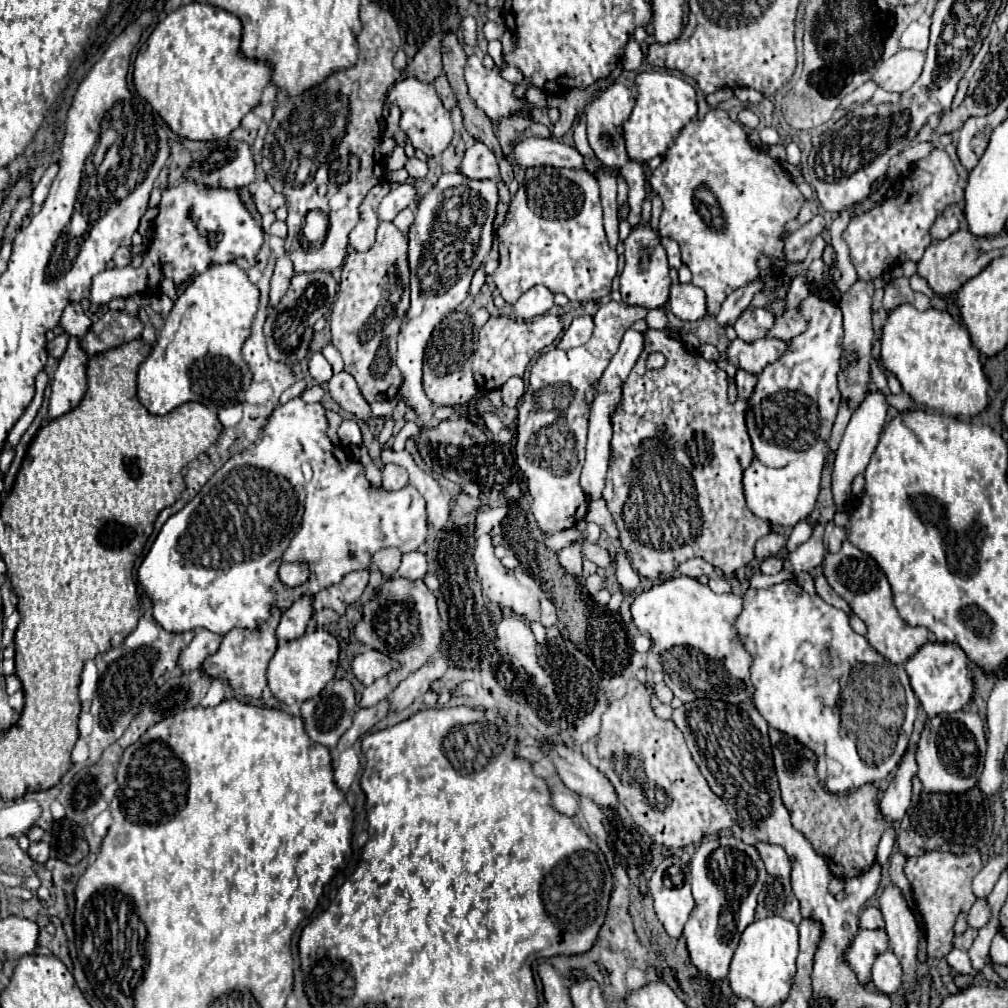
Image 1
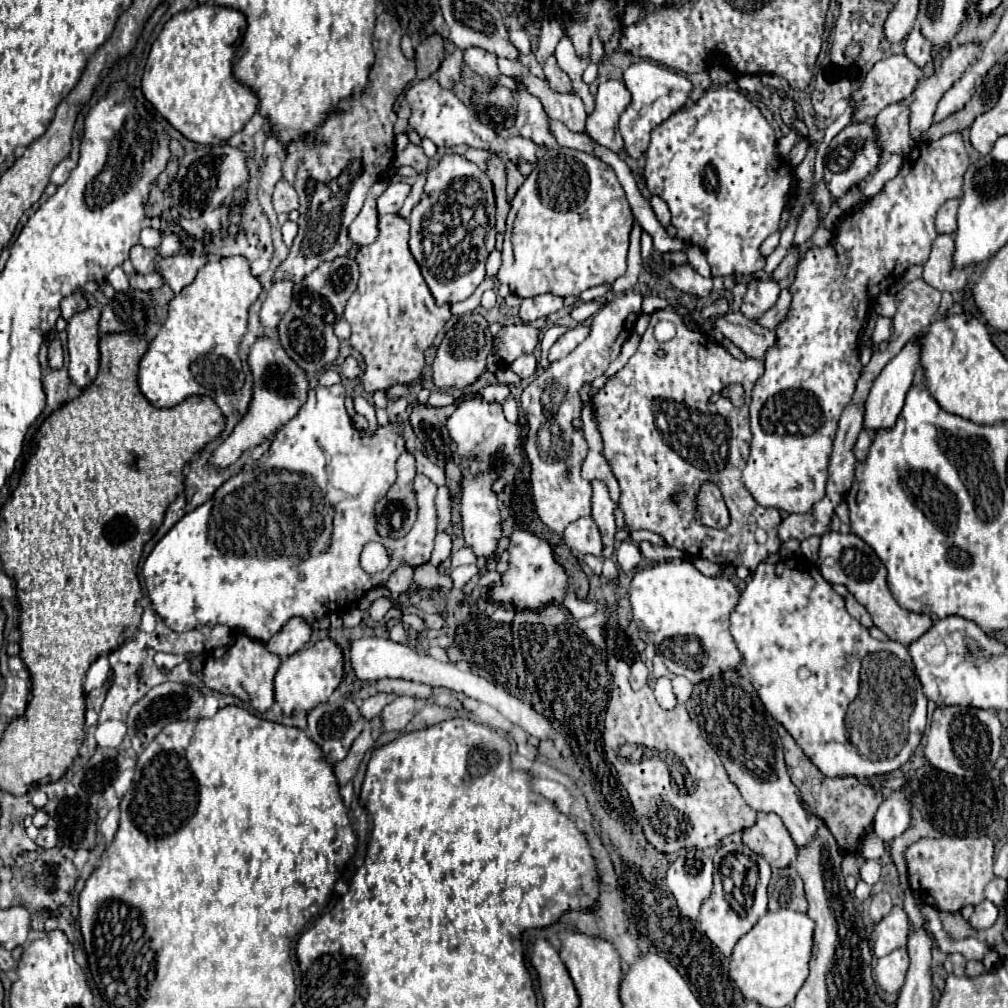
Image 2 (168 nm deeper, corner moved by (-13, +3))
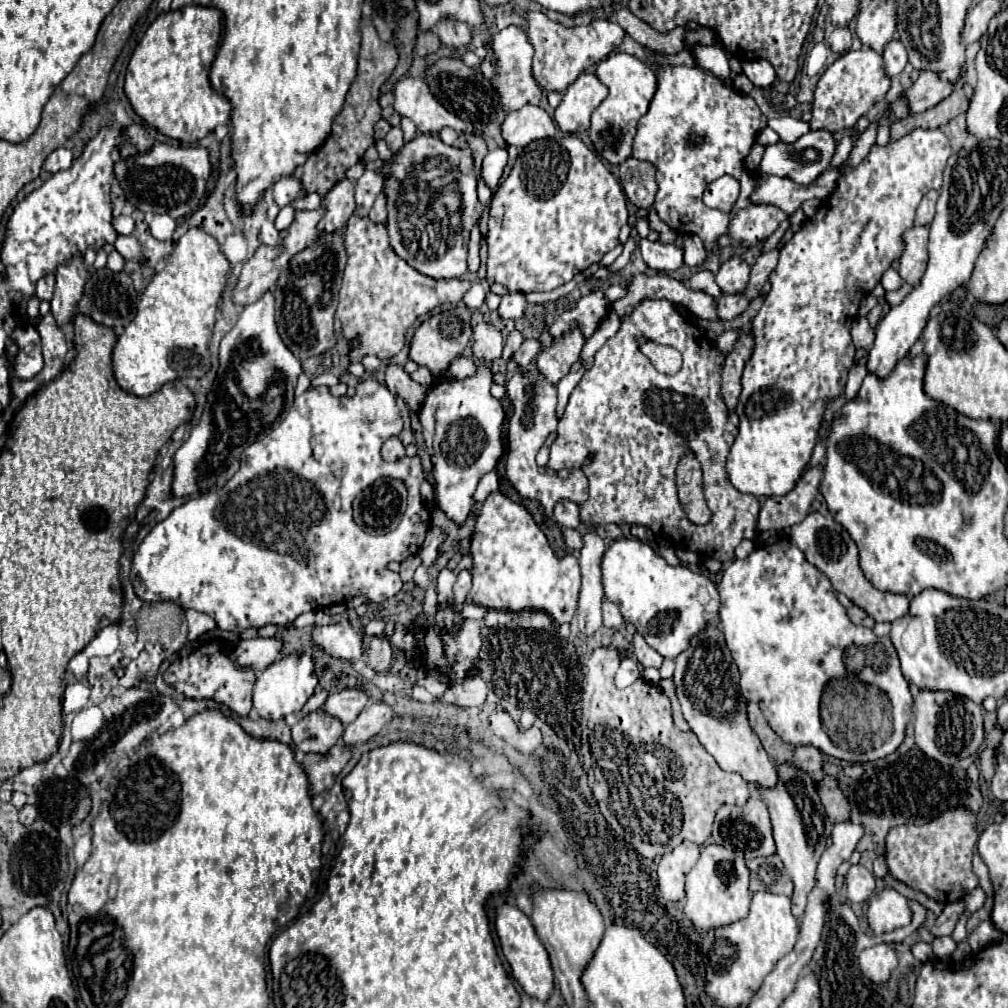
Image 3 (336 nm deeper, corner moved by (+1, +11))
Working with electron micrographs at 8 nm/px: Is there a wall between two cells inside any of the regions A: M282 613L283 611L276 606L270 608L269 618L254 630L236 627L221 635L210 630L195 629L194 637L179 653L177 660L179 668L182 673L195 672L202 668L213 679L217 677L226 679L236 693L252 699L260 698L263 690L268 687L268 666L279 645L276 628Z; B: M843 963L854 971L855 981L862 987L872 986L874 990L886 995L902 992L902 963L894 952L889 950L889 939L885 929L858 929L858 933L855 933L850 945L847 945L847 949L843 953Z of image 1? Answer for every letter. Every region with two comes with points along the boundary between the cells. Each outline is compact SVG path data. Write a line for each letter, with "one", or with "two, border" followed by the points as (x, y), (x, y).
A: two, border (223, 635), (217, 650), (202, 663), (203, 668)
B: two, border (888, 950), (883, 951), (873, 962), (870, 971), (870, 985)

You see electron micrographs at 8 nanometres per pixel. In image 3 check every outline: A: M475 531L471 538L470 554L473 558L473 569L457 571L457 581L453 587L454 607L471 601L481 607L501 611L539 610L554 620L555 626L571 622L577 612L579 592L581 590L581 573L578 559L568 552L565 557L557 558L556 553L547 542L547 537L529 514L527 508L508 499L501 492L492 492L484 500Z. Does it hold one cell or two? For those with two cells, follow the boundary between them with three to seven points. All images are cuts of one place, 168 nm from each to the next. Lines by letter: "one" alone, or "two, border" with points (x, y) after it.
A: two, border (470, 571), (471, 586), (468, 594), (469, 600)

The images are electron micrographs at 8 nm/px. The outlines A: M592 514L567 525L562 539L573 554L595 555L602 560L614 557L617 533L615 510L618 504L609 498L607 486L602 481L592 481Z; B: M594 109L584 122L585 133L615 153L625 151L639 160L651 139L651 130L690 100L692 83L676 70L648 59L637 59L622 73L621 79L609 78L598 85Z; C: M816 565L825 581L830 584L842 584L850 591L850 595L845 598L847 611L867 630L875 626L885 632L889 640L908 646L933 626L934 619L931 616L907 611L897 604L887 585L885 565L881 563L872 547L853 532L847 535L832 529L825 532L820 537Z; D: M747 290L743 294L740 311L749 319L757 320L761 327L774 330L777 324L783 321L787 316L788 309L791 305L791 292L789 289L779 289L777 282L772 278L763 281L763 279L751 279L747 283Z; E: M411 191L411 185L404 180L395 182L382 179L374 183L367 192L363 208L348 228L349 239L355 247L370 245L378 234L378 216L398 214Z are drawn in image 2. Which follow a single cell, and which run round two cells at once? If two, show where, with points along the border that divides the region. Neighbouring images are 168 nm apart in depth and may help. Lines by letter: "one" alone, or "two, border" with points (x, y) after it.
A: two, border (590, 517), (596, 524), (602, 541), (601, 557)
B: two, border (621, 79), (630, 93), (630, 101), (619, 114), (617, 121), (623, 150)
C: two, border (850, 593), (868, 612), (874, 625)
D: two, border (780, 290), (774, 303), (755, 319)
E: two, border (389, 179), (387, 186), (375, 201), (376, 213), (378, 215)

